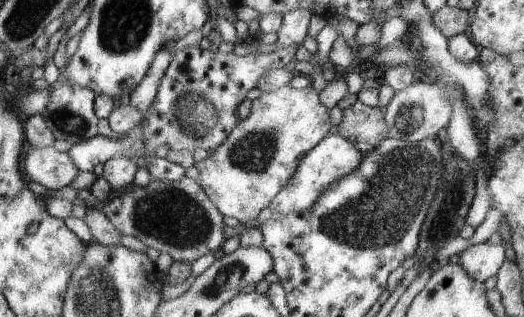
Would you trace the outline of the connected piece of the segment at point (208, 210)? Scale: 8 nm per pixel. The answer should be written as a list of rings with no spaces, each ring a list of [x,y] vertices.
[[[186,176],[176,182],[160,182],[160,180],[151,178],[150,184],[146,184],[144,188],[130,187],[125,192],[112,193],[99,207],[122,235],[134,236],[147,248],[154,248],[160,253],[170,254],[176,262],[192,264],[194,260],[198,260],[206,254],[214,254],[228,238],[224,233],[224,216],[218,212],[199,183]]]

